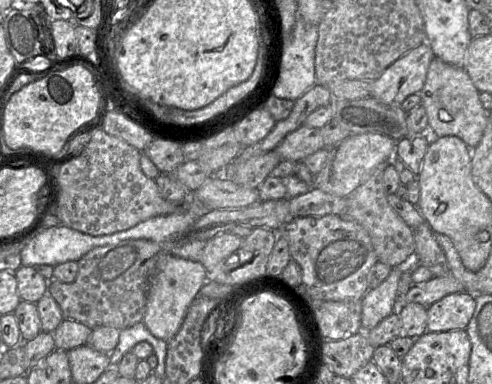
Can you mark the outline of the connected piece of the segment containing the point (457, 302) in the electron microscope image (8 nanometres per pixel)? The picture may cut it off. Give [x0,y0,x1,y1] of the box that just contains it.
[427,291,475,331]

